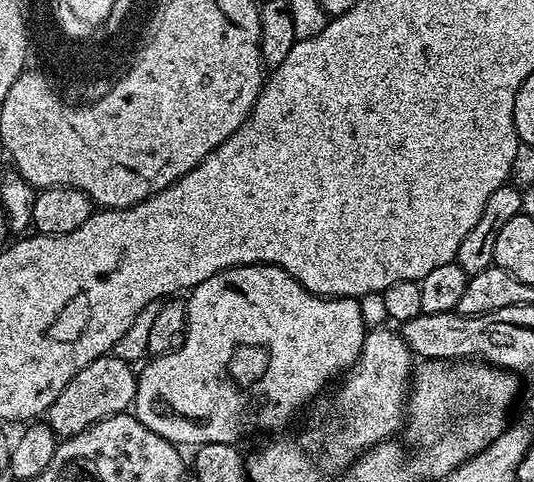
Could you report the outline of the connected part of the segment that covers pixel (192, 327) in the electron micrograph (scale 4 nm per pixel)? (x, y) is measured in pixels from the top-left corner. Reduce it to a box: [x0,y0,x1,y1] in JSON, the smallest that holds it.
[134,264,366,446]

